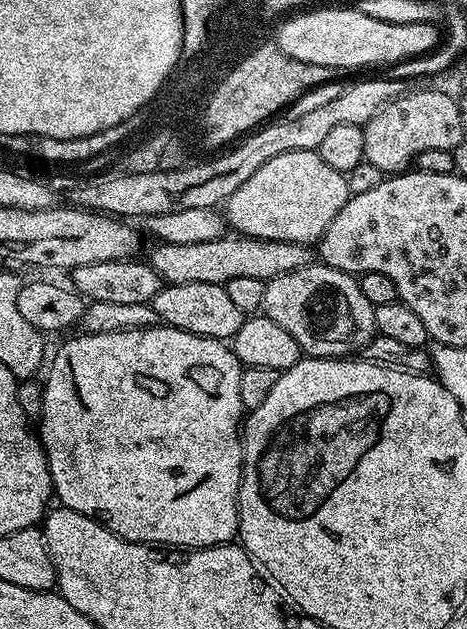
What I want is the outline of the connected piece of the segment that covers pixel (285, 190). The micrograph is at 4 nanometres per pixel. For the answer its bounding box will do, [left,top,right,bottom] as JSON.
[222,150,348,244]

